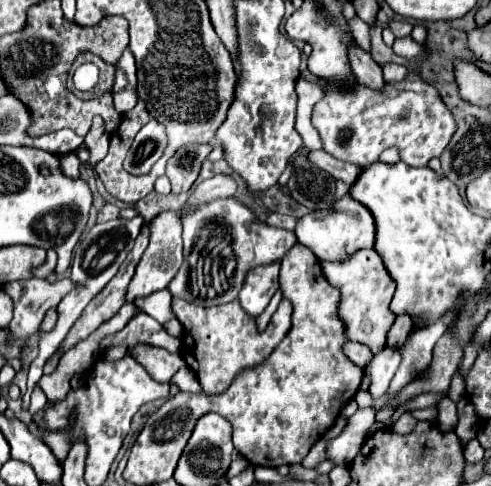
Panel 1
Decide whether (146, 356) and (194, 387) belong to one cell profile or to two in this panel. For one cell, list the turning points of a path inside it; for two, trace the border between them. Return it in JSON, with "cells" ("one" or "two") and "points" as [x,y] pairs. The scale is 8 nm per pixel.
{"cells":"two","points":[[171,383],[172,377],[174,377],[174,375],[176,375],[176,373],[178,373],[178,371],[181,370],[182,367],[185,367],[187,365]]}

